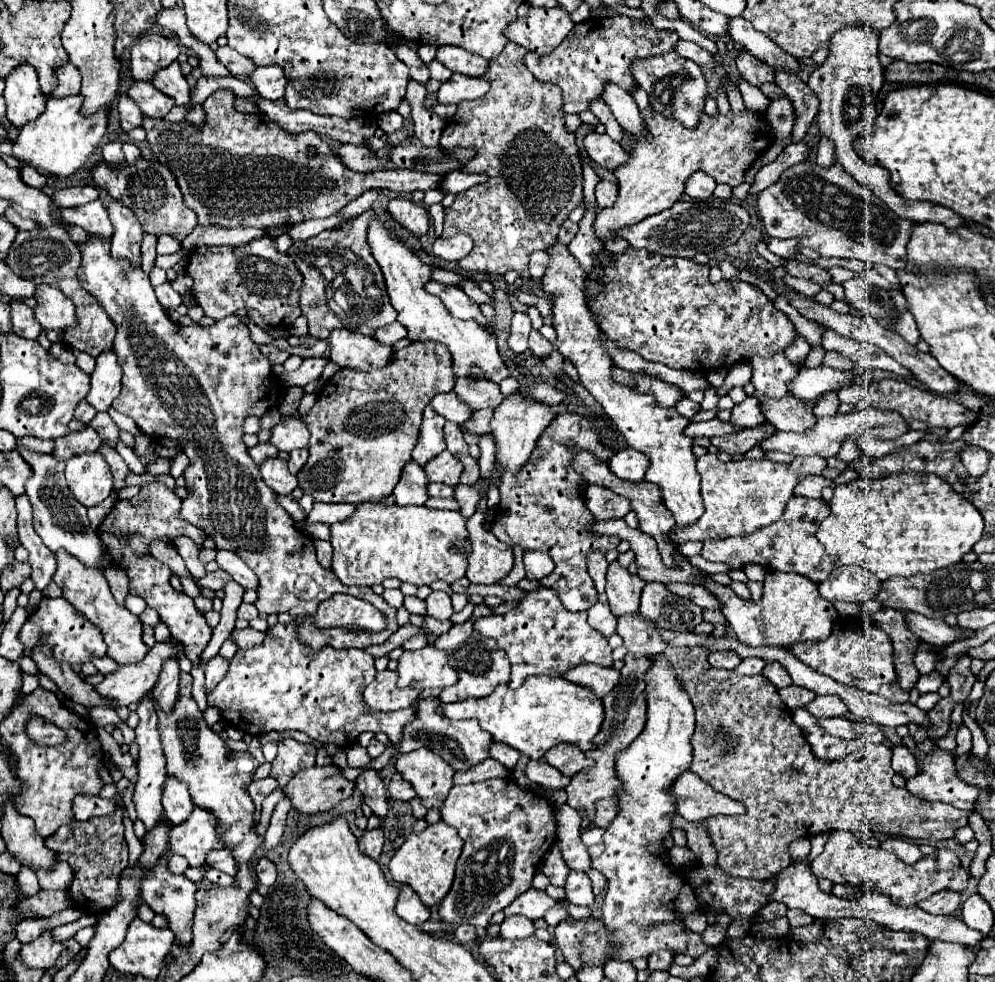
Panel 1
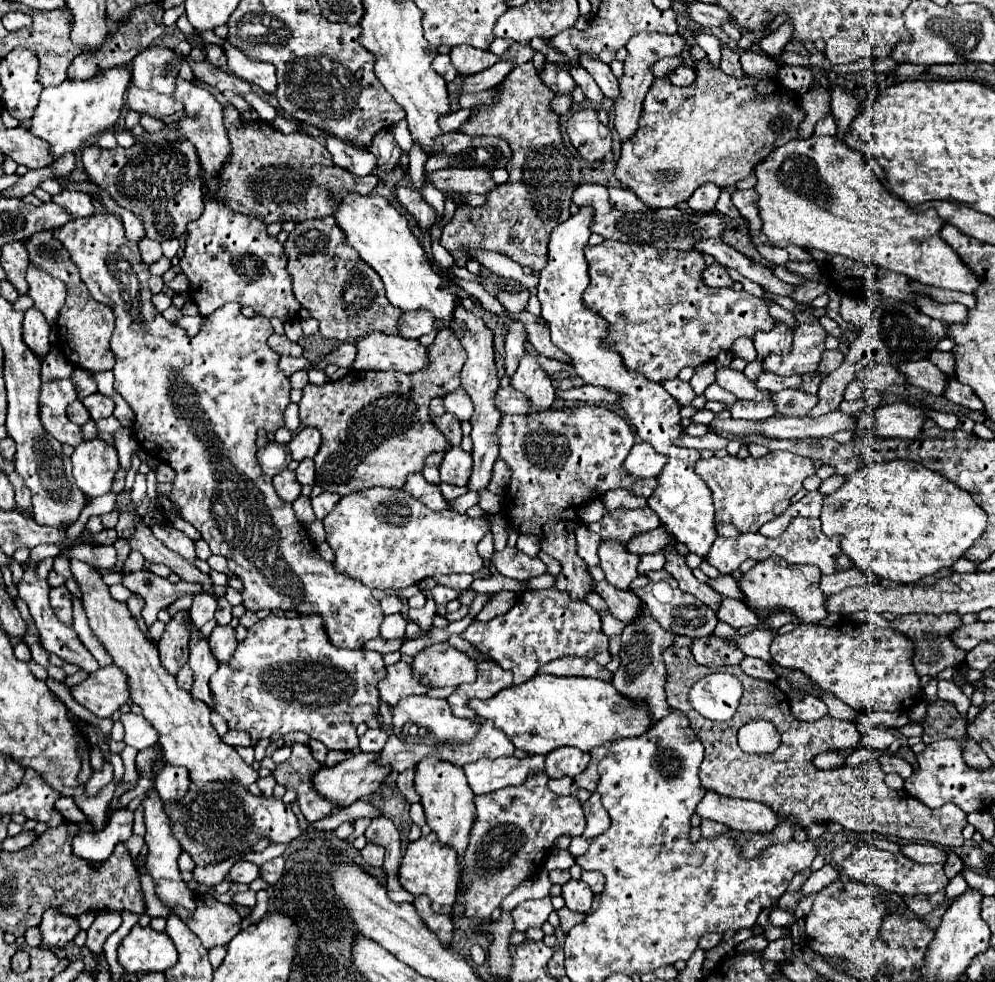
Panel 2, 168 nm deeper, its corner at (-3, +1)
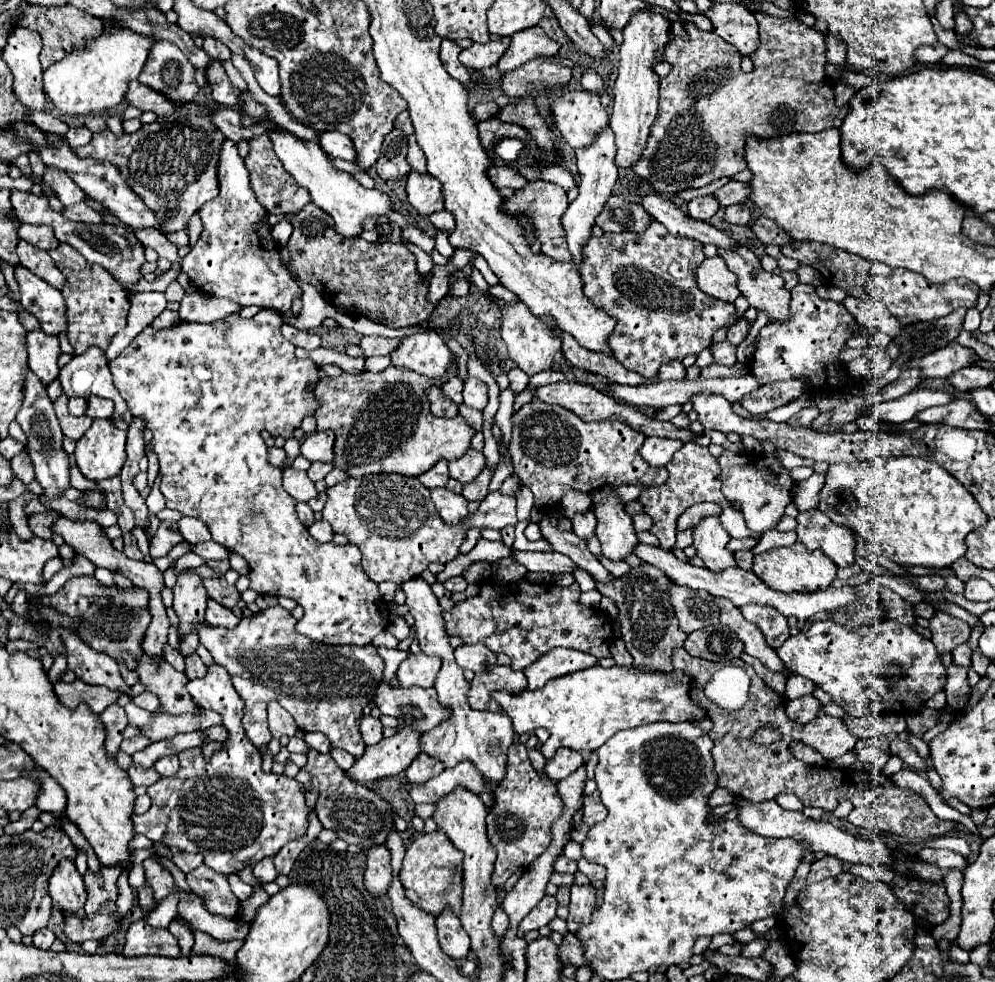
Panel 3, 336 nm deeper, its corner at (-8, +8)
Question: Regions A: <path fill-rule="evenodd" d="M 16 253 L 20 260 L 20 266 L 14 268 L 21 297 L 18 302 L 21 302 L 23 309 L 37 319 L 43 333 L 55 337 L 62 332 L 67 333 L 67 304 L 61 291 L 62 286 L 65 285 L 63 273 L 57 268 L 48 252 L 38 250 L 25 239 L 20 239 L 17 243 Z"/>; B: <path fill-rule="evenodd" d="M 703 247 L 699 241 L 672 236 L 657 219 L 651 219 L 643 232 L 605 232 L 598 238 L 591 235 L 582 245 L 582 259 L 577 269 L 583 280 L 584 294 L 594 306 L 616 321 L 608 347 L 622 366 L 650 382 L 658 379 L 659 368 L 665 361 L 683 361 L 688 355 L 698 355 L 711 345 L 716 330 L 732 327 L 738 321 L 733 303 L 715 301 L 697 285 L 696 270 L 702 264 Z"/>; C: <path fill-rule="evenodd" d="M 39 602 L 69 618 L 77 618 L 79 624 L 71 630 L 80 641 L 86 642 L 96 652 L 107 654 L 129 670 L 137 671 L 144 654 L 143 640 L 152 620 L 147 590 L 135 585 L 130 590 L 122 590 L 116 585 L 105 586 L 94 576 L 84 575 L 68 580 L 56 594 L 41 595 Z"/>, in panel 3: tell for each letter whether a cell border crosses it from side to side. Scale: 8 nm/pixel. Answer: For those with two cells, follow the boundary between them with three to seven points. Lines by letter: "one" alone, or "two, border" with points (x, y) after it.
A: two, border (20, 265), (40, 277), (60, 290)
B: one
C: one

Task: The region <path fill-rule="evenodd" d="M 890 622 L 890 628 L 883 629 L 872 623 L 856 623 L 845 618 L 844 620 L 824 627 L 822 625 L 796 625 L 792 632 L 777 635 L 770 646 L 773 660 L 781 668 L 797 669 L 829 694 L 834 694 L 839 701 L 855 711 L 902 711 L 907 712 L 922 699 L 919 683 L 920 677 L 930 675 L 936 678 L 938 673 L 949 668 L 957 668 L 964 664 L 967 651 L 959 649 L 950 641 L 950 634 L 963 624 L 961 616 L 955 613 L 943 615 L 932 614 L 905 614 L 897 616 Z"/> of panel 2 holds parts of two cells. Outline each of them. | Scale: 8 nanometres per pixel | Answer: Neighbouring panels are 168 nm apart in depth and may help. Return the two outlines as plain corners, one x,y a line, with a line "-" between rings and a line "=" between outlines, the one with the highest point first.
947,613
938,616
932,614
905,614
905,616
897,616
889,622
891,629
895,629
902,636
907,637
913,644
912,664
919,677
930,675
930,677
936,678
938,673
964,664
967,651
959,649
949,639
950,634
963,624
961,616
958,614
=
847,618
831,627
800,623
792,632
773,638
770,654
781,668
797,669
806,673
819,688
834,694
839,701
843,701
843,704
855,711
907,712
922,699
919,688
920,677
912,664
913,644
895,629
883,629
872,623
856,623

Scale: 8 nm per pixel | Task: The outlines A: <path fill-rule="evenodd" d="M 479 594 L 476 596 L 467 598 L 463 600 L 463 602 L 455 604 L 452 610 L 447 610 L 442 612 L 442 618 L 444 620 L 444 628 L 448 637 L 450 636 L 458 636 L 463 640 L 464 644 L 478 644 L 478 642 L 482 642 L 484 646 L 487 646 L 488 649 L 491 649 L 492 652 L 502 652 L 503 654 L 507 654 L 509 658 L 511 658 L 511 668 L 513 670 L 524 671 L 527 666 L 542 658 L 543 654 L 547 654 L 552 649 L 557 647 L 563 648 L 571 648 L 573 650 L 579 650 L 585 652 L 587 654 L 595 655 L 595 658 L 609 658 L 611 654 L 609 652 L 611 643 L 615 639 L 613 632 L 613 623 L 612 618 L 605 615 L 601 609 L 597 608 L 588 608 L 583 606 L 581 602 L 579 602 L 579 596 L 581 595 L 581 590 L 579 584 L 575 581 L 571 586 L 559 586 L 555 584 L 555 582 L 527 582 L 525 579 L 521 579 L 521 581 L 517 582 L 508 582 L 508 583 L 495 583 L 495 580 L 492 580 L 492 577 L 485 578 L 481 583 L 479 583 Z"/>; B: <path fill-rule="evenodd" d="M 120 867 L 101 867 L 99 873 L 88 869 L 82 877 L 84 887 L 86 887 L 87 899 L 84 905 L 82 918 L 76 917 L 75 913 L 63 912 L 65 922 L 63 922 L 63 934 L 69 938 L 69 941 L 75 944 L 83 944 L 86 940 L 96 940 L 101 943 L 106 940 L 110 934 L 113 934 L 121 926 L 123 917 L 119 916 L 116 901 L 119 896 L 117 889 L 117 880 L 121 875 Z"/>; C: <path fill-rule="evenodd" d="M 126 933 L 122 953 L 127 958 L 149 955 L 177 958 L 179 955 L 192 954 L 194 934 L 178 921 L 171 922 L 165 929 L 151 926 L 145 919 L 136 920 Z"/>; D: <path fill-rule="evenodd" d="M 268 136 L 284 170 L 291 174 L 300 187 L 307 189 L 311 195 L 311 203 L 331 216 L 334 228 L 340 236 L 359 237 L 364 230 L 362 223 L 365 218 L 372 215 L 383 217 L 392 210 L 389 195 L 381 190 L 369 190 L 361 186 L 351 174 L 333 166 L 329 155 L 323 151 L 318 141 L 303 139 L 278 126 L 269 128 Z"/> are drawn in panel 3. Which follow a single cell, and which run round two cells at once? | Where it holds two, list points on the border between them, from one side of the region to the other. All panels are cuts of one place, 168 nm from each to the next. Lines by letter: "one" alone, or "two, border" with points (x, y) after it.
A: one
B: one
C: two, border (168, 928), (179, 945), (180, 954)
D: one

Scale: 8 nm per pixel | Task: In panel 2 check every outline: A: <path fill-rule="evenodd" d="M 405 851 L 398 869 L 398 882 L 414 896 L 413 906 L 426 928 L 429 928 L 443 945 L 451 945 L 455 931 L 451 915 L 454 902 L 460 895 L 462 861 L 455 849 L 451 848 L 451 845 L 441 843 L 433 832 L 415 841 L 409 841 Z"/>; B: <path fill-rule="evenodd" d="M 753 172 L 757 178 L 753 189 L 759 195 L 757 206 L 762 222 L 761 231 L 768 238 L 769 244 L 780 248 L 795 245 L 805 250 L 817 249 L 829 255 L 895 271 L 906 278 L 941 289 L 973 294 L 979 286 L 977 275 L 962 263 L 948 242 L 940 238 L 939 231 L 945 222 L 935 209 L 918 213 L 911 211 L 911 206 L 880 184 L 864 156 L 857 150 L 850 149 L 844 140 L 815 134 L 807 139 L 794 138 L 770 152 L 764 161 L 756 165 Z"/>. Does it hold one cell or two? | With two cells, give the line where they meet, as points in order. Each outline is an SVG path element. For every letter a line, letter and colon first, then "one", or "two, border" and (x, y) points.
A: two, border (414, 896), (425, 894), (429, 899), (430, 906), (436, 912), (448, 913), (450, 915)
B: one

